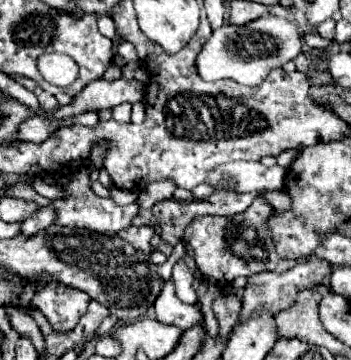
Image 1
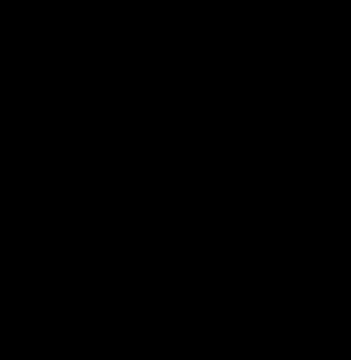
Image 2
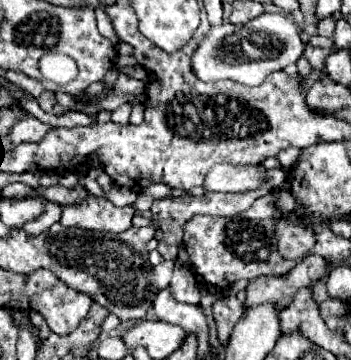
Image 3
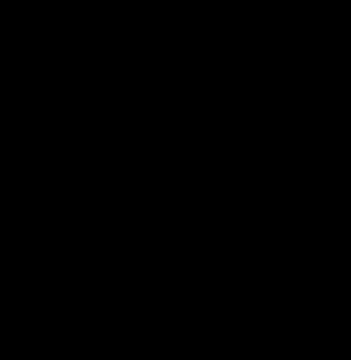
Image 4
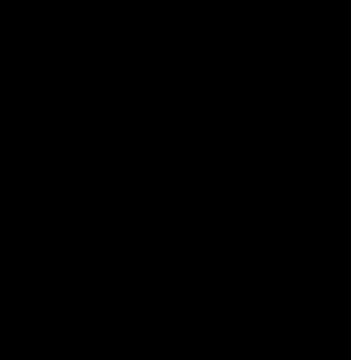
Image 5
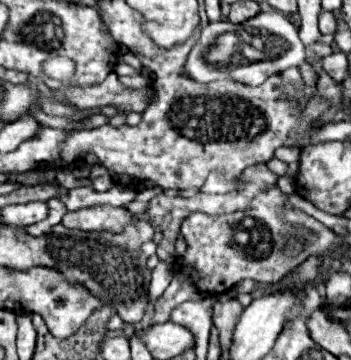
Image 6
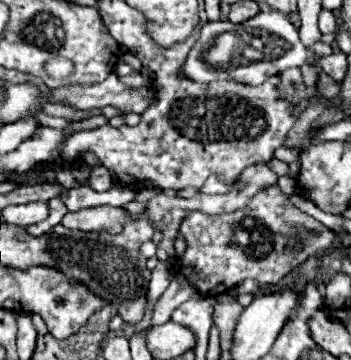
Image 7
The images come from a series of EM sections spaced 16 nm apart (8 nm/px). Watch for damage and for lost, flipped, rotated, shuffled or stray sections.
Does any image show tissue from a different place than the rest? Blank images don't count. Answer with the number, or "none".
none

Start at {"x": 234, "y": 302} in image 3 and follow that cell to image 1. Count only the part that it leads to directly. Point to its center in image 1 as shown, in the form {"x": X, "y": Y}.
{"x": 228, "y": 309}

